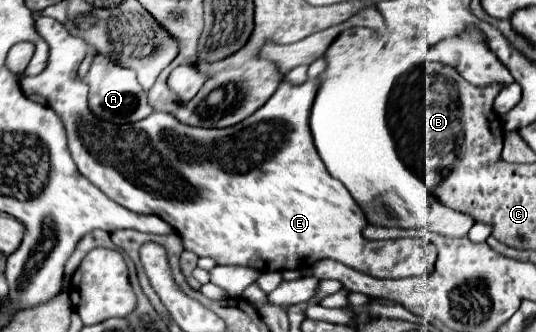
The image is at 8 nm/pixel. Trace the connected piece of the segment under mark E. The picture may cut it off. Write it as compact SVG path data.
M38 18L36 30L50 46L50 60L42 74L22 80L22 92L34 102L50 106L62 118L68 134L68 146L80 174L84 174L96 188L120 206L132 212L164 218L176 228L186 250L192 250L196 256L208 256L220 266L242 266L250 260L248 264L260 272L304 270L324 258L338 260L376 278L406 278L432 272L436 250L432 246L426 250L420 238L372 242L362 236L362 210L344 184L330 176L312 140L310 110L318 88L316 80L306 80L298 86L284 80L258 112L240 124L222 130L194 128L178 122L166 112L154 112L140 122L116 126L98 120L88 110L88 86L78 80L76 74L88 50L86 42L68 34L54 18Z

